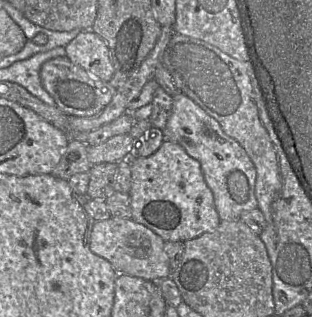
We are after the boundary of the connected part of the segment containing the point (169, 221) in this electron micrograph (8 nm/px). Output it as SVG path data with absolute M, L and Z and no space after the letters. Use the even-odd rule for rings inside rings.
M164 140L159 149L147 157L130 159L132 219L161 236L165 241L186 241L205 232L214 231L221 219L216 210L214 196L207 185L200 162L190 156L178 143Z

